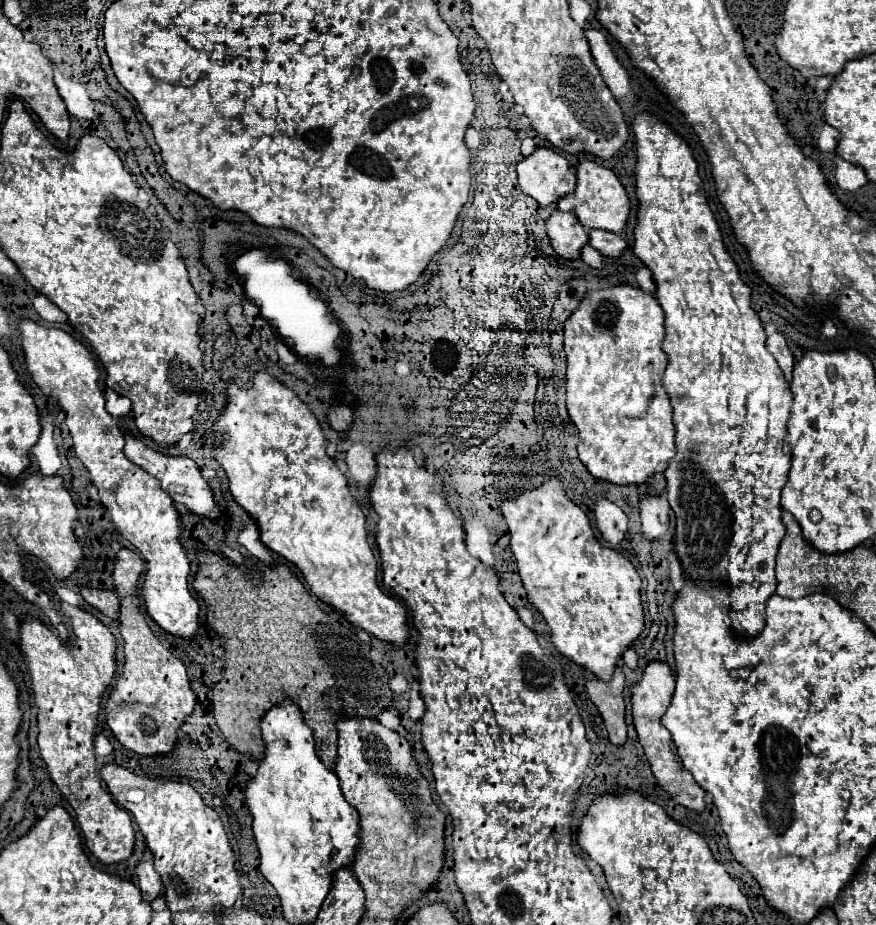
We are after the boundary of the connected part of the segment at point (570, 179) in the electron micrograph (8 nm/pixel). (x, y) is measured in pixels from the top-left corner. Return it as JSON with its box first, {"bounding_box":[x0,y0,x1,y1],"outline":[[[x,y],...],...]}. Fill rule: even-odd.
{"bounding_box":[517,147,575,205],"outline":[[[537,147],[529,157],[517,163],[517,181],[525,195],[531,195],[541,205],[551,205],[559,197],[567,195],[575,187],[575,175],[569,169],[569,161],[551,147]]]}

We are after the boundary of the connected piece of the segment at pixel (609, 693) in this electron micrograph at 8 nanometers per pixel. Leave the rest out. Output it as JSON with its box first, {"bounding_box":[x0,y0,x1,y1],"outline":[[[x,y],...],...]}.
{"bounding_box":[585,667,627,745],"outline":[[[619,667],[613,669],[613,677],[609,681],[593,677],[585,683],[591,701],[597,705],[605,721],[605,727],[609,731],[609,741],[613,741],[613,745],[623,745],[627,739],[623,687],[625,687],[625,675]]]}

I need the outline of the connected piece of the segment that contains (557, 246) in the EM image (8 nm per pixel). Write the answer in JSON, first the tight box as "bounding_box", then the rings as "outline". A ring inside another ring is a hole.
{"bounding_box":[547,209,589,259],"outline":[[[555,209],[547,219],[547,235],[553,249],[563,259],[579,259],[583,245],[589,241],[589,235],[577,221],[577,215],[573,211],[563,213],[559,209]]]}

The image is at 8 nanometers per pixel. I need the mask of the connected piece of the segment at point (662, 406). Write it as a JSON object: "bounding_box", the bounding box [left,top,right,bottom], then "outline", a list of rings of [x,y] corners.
{"bounding_box":[563,283,673,485],"outline":[[[627,283],[589,291],[565,321],[563,343],[567,355],[567,411],[579,431],[579,459],[597,479],[619,485],[645,483],[653,473],[663,471],[667,461],[673,457],[673,407],[661,383],[669,363],[669,357],[661,347],[663,341],[665,315],[661,305],[651,293]]]}

